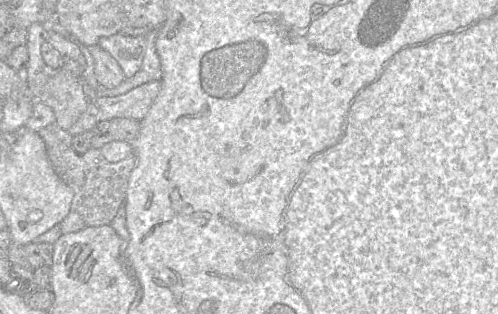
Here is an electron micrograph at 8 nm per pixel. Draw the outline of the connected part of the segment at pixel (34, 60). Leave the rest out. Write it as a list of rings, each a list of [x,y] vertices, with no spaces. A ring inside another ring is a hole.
[[[35,22],[27,29],[26,47],[29,61],[24,73],[24,79],[32,99],[48,105],[55,113],[55,124],[68,131],[87,109],[90,100],[85,92],[85,84],[83,84],[80,77],[74,77],[62,68],[52,68],[44,62],[41,55],[41,46],[47,40],[49,25],[48,23]]]

